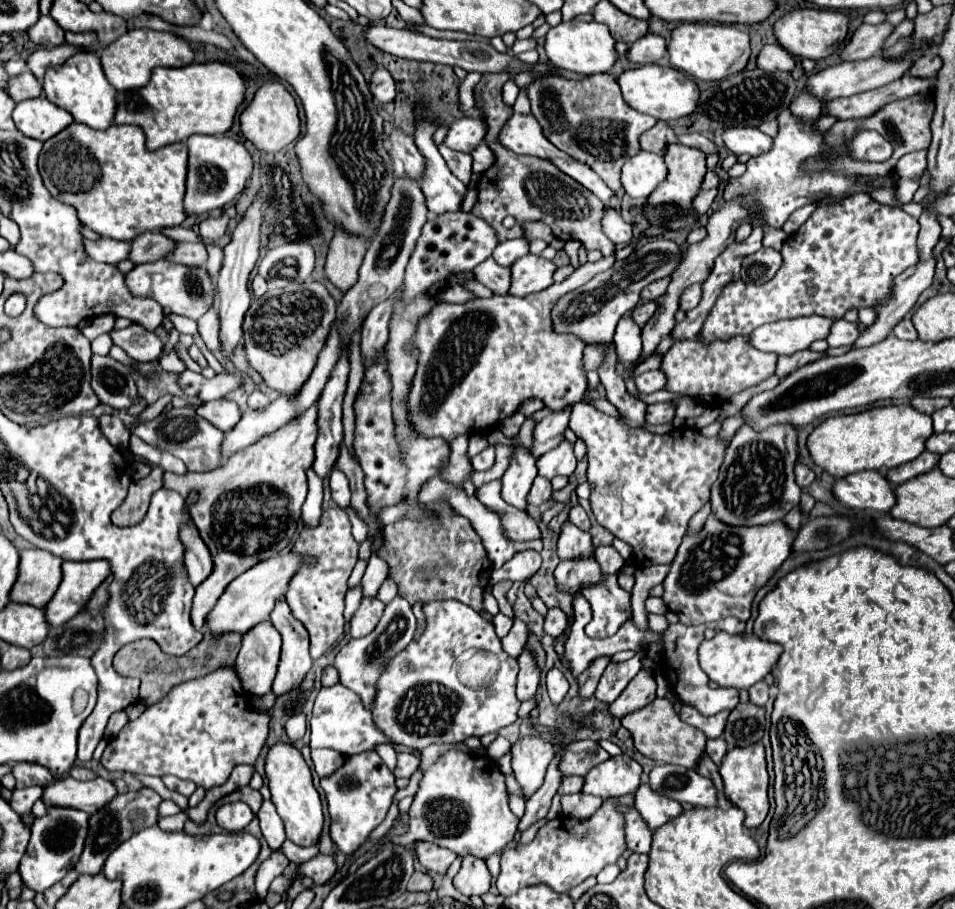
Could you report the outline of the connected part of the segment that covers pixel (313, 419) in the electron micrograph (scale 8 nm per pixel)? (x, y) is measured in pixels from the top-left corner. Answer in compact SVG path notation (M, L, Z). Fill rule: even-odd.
M318 401L300 419L292 419L280 431L272 431L272 435L264 435L252 447L244 447L244 451L232 455L226 467L222 465L208 473L186 473L182 477L164 473L164 489L180 493L182 499L188 499L192 491L198 493L198 501L190 507L190 517L214 559L212 575L196 587L192 605L192 625L196 631L204 629L208 611L212 611L212 605L216 605L216 599L220 599L232 579L258 561L274 557L294 539L300 507L308 493L306 471L312 467L316 439Z

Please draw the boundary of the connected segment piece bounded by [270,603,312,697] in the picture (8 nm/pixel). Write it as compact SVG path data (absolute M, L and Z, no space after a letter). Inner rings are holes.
M278 603L270 615L272 625L282 635L282 655L278 665L278 675L274 679L272 691L276 697L288 695L288 691L296 691L308 675L312 667L312 659L308 655L308 633L304 631L302 623L298 623L290 607L286 603Z

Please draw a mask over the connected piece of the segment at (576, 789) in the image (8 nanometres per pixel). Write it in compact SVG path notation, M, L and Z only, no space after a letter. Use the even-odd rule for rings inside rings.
M564 777L560 789L558 789L558 795L566 795L566 793L582 793L582 785L584 785L584 779L582 777Z

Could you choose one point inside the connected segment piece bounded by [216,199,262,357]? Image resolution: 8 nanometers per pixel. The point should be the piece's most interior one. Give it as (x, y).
(240, 255)

